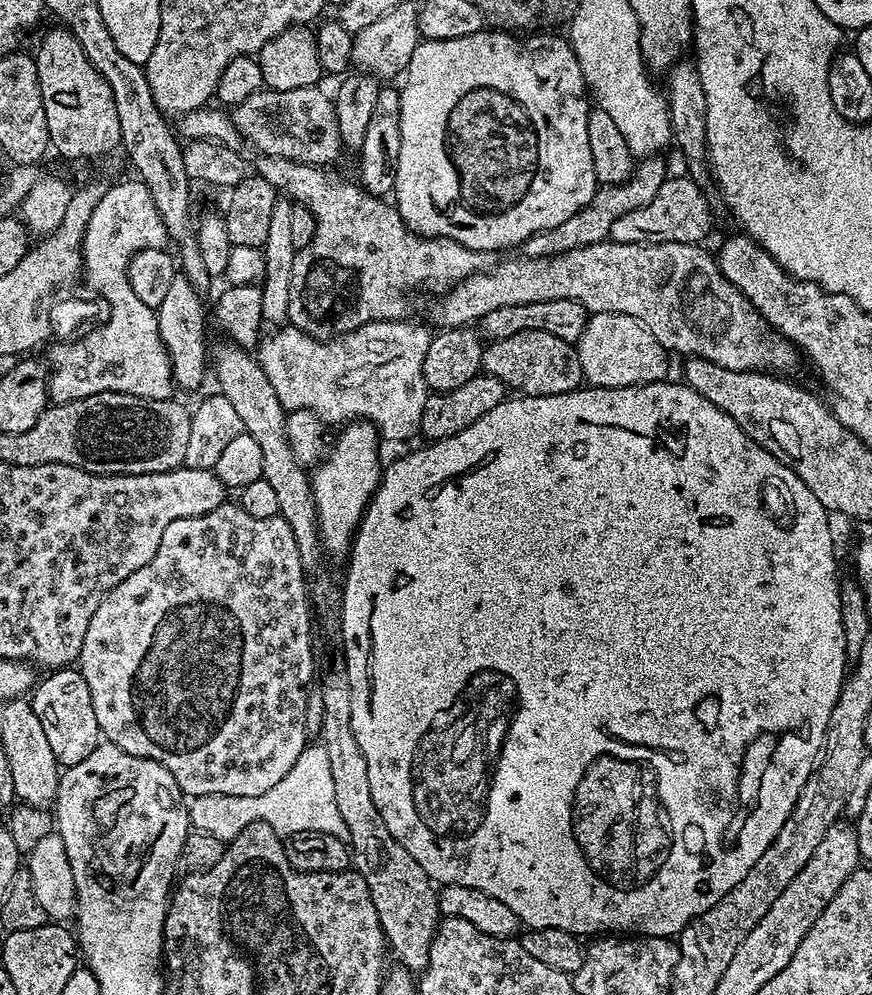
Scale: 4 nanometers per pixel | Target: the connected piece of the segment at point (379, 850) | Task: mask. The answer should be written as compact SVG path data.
M343 671L328 672L318 680L318 695L322 698L322 722L319 739L324 745L326 755L330 758L330 775L334 777L334 802L338 802L338 814L342 814L342 822L346 822L346 830L350 830L350 864L362 878L366 878L366 886L370 890L370 898L374 898L374 908L378 910L380 925L384 931L387 947L397 956L399 963L413 974L419 974L428 966L430 946L436 936L436 927L440 925L440 898L433 881L428 879L426 870L410 858L406 846L390 834L386 822L382 822L382 814L378 814L378 806L374 806L374 794L370 794L370 774L366 774L366 762L358 740L354 738L350 722L350 690L348 677Z

